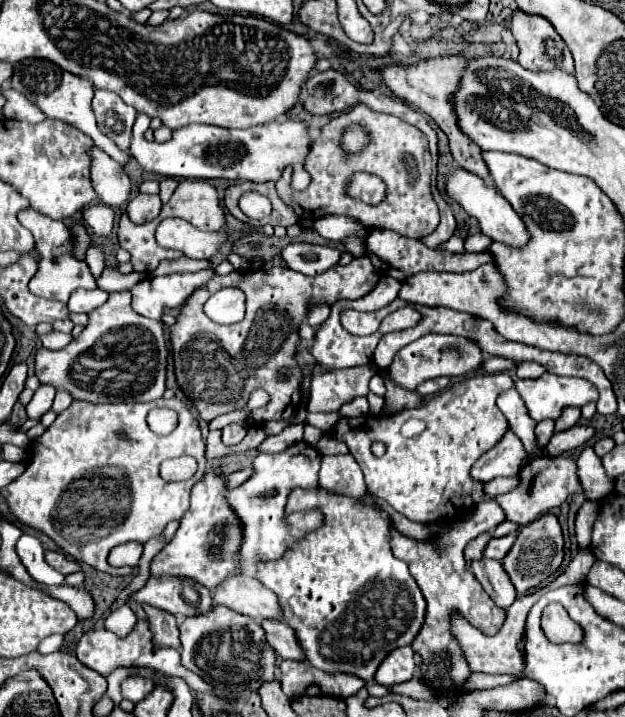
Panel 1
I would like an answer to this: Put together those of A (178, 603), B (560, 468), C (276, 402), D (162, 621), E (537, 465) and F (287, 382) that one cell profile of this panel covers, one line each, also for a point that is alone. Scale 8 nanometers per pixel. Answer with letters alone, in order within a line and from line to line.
A
B E
C F
D

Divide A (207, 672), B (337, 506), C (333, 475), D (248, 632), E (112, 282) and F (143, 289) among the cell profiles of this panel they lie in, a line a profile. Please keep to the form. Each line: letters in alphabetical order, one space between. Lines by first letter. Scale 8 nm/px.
A D
B
C
E
F

